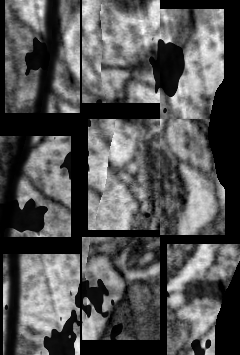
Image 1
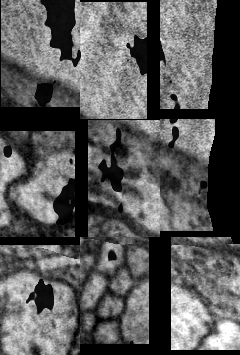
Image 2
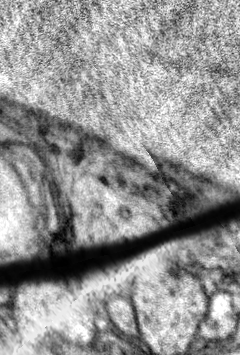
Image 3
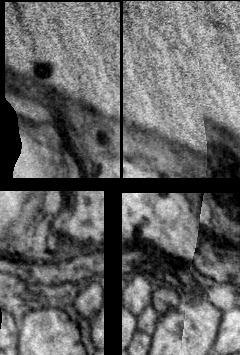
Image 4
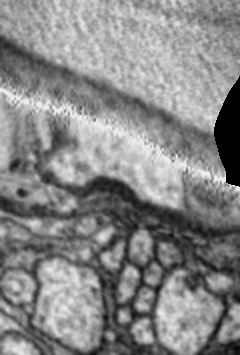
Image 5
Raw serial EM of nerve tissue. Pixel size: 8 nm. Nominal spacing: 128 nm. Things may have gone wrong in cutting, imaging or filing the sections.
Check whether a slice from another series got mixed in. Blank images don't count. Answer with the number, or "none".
1

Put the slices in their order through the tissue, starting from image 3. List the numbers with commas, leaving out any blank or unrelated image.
3, 4, 5, 2

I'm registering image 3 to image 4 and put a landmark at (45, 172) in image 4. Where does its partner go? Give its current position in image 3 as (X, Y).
(24, 201)

